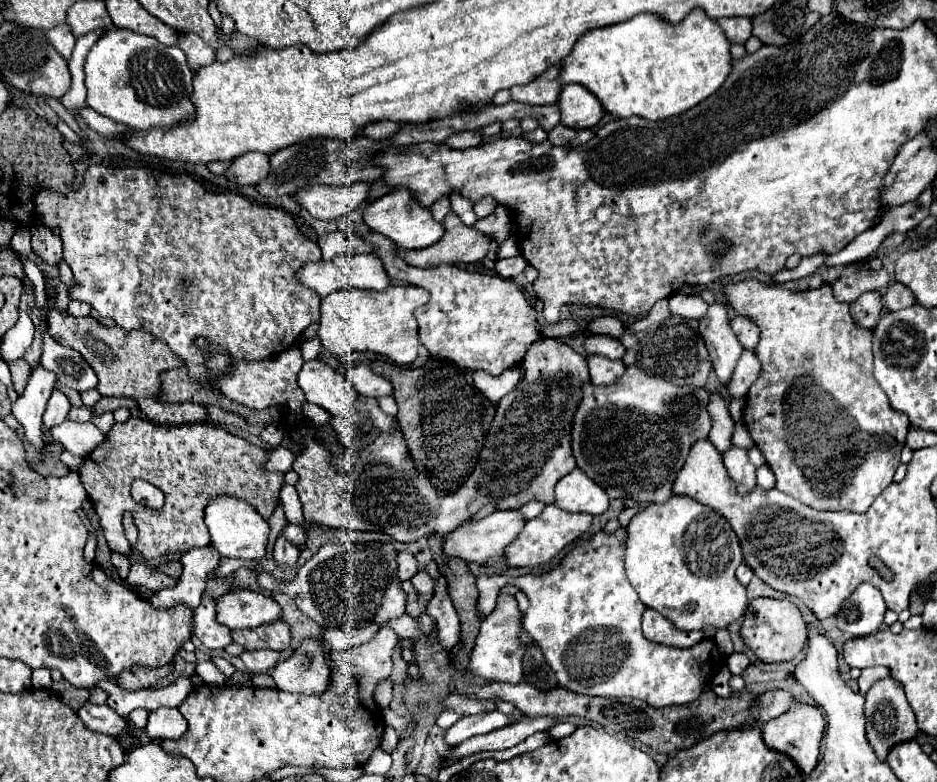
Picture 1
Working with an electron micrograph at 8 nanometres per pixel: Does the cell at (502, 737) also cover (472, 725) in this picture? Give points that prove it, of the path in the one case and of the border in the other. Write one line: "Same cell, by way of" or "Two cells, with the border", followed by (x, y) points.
Two cells, with the border (453, 747), (458, 746), (461, 742), (473, 736), (486, 734), (494, 729), (512, 724), (514, 721), (519, 721), (524, 715)

